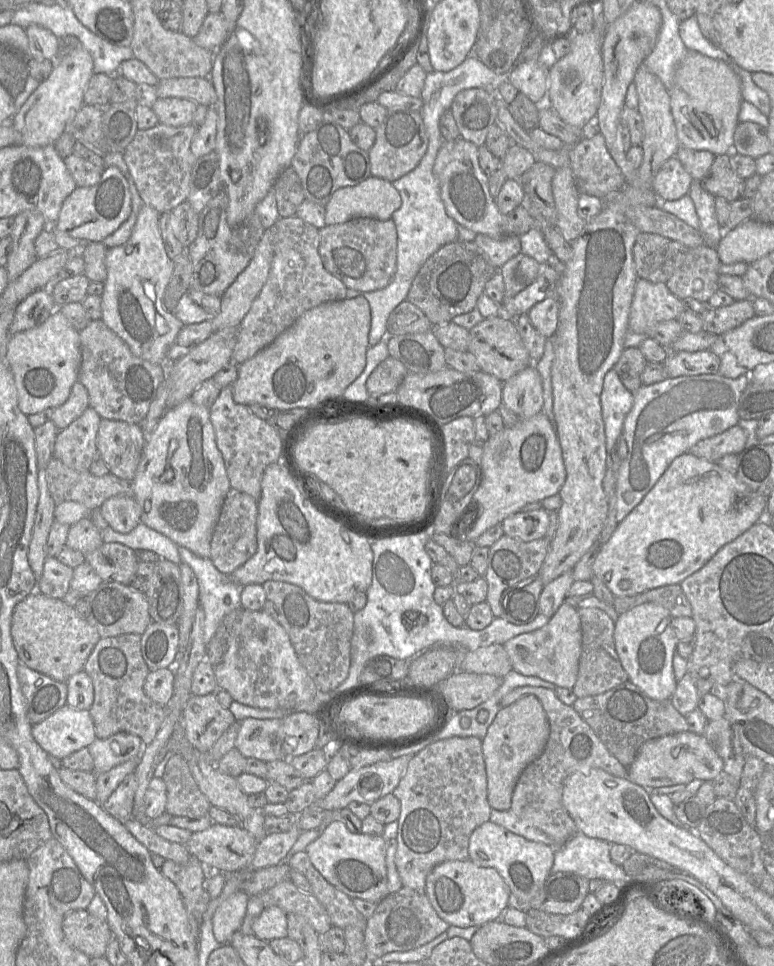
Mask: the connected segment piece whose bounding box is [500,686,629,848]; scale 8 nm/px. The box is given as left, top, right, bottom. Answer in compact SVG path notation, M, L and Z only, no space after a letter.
M539 686L516 687L501 699L500 705L509 706L524 695L534 695L539 699L548 718L550 733L542 754L522 771L513 791L510 811L524 823L543 831L557 848L579 832L562 801L565 779L577 771L590 768L600 768L616 777L629 778L628 769L610 753L574 708L557 697L554 690Z

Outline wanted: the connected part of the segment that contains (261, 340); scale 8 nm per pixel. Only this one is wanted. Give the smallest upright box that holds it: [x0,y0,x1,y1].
[231,215,347,365]

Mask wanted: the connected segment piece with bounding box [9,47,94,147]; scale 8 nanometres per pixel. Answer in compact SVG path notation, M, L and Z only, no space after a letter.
M76 48L68 56L55 62L49 77L40 83L9 123L18 133L18 144L28 147L51 145L65 132L67 124L84 105L84 93L94 74L90 53Z

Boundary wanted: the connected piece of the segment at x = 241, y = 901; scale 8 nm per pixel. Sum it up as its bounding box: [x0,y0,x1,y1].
[212,890,249,944]

